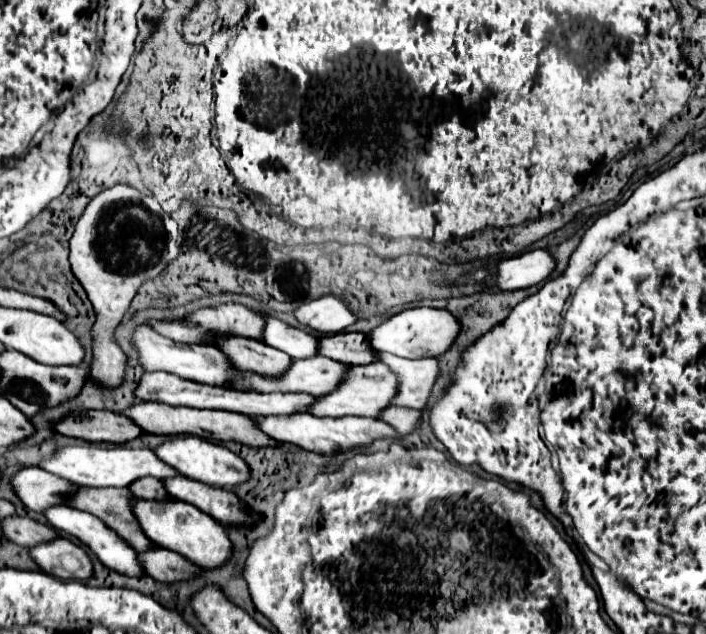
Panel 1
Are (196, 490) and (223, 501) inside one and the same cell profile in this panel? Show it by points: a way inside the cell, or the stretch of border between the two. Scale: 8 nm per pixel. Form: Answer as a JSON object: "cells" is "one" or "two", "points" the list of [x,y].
{"cells":"one","points":[[211,493]]}

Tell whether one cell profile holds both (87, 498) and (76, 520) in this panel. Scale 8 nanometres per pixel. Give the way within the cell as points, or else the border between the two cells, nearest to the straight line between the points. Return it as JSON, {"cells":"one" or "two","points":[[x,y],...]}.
{"cells":"two","points":[[68,505],[79,511],[95,515],[107,527],[115,530],[116,534],[119,534],[120,538],[124,539],[124,542],[129,542],[140,552]]}

